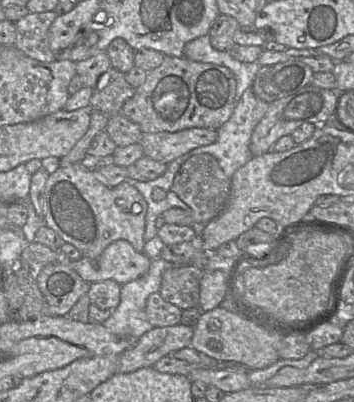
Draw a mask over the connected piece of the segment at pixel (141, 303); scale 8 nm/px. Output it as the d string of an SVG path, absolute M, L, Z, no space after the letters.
M161 258L151 259L148 272L138 279L121 285L120 303L102 325L111 333L138 339L154 326L146 316L149 295L159 292L163 273L173 267Z

